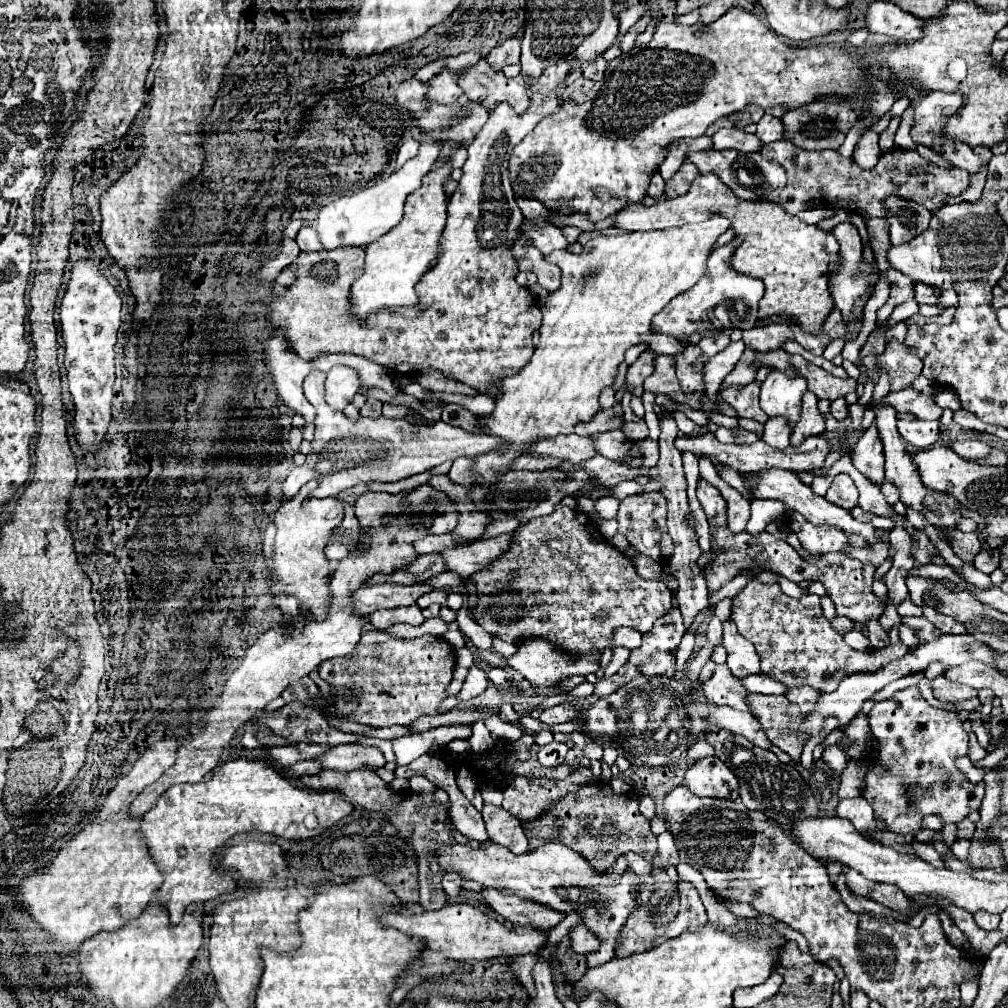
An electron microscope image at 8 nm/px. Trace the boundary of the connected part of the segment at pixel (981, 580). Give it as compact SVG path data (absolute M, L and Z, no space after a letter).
M964 563L960 569L954 569L954 567L950 567L954 573L958 573L964 581L968 581L968 583L972 583L972 585L976 585L976 587L990 587L992 583L990 583L990 577L988 575L984 575L984 573L980 573L972 563Z

